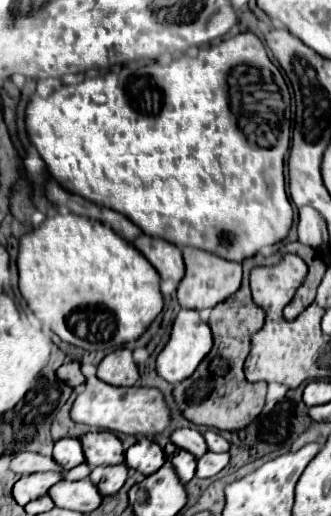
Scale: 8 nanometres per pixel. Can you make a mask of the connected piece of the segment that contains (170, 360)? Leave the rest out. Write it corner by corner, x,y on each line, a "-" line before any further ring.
180,310
174,320
174,326
172,326
170,340
156,358
156,374
170,384
178,384
178,382
186,380
196,370
196,366
210,352
210,348
212,348
212,334
210,334
208,324
200,318
198,312

